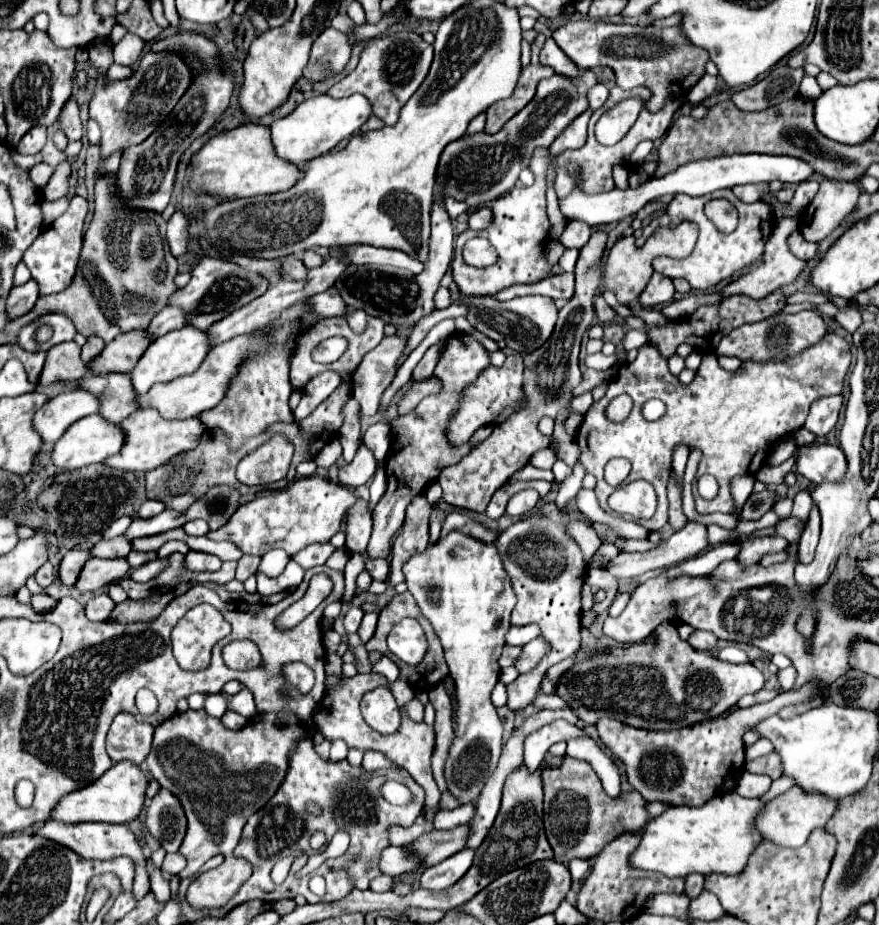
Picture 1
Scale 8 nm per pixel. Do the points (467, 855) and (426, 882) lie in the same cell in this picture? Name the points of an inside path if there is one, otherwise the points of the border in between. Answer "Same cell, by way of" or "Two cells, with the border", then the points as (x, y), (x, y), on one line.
Same cell, by way of (426, 878)

